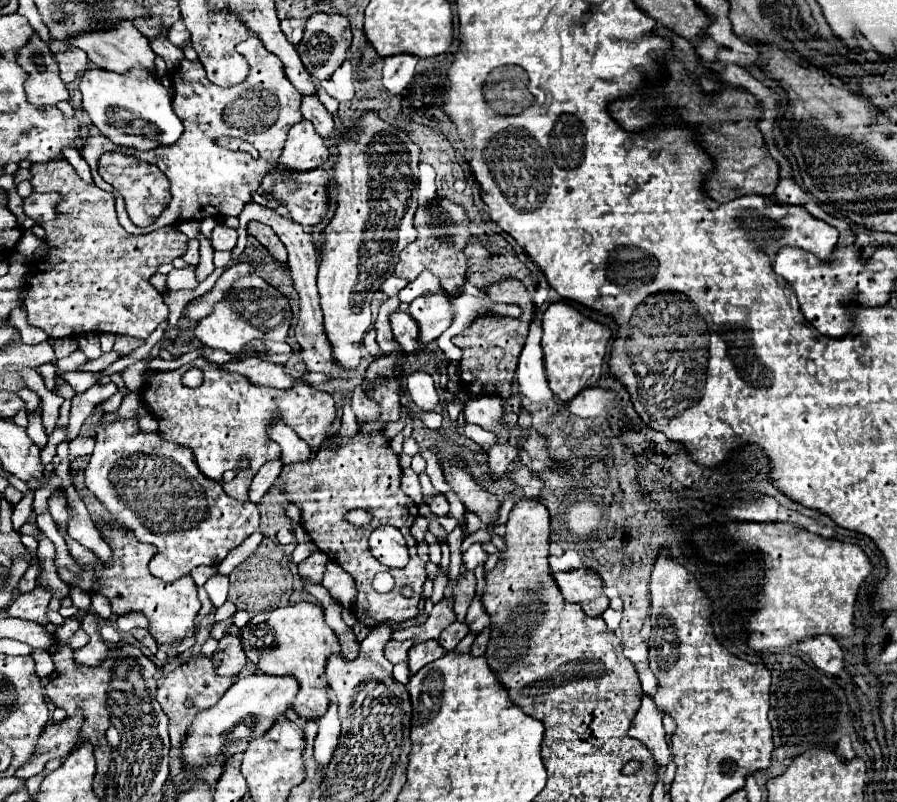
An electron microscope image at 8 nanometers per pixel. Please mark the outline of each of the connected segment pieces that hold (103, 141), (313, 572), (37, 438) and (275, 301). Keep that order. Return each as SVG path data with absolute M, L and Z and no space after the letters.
M94 132L94 134L88 134L84 138L84 142L80 144L80 156L86 160L86 164L90 166L90 172L92 176L96 174L96 162L98 158L104 154L104 152L112 152L112 150L122 150L122 146L114 144L112 140L108 140L104 134L100 132Z
M316 550L308 560L304 560L304 562L298 564L298 574L300 574L300 578L306 580L308 584L310 584L310 582L322 584L322 574L324 574L324 570L326 570L326 562L328 562L326 554L322 554L320 550Z
M40 408L34 412L34 414L28 414L28 428L26 428L26 432L28 432L28 436L40 446L40 448L44 448L46 444L48 444L48 436L46 436L46 432L44 432L44 428L42 428L42 420L40 420Z
M250 274L246 278L236 280L234 296L226 296L222 302L218 302L206 318L202 318L194 326L194 336L208 348L218 348L228 354L238 354L250 340L286 340L288 328L292 320L290 304L284 294L280 294L276 288L268 286L260 276Z

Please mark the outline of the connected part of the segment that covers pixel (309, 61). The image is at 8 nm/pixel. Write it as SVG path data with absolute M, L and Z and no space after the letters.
M314 14L314 18L308 20L306 30L304 30L304 38L296 46L296 50L298 50L300 60L306 66L306 70L316 80L326 80L346 60L346 52L350 48L350 42L352 42L352 32L350 32L350 22L346 16L342 16L342 14Z

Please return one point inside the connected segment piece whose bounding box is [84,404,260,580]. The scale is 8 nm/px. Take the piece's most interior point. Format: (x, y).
(154, 488)

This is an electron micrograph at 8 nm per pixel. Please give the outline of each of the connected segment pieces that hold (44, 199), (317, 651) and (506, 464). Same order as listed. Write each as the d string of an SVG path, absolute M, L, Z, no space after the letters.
M32 194L24 200L24 212L36 220L36 222L46 222L54 218L54 204L58 204L58 194Z
M298 602L266 614L256 614L242 630L242 646L248 660L256 664L262 674L296 678L300 688L292 710L300 718L318 720L326 714L330 704L326 662L332 654L340 654L340 642L334 630L326 626L320 606Z
M508 442L508 444L504 444L504 446L498 446L498 444L492 446L492 448L488 450L490 478L492 478L492 480L502 478L502 476L510 470L512 462L518 458L518 452L520 452L520 448L518 448L514 442Z

